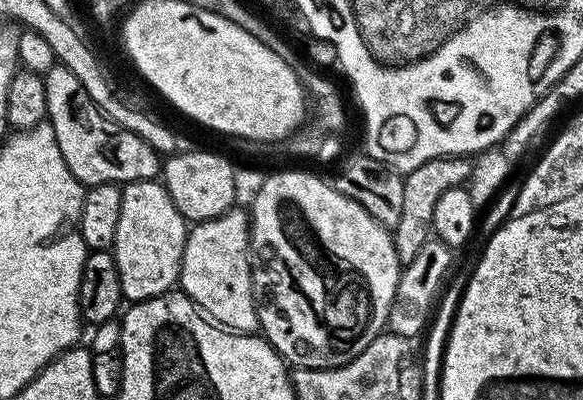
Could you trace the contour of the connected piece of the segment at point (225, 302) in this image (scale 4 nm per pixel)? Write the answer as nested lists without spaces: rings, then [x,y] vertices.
[[[234,207],[189,229],[181,264],[180,288],[216,324],[235,333],[258,332],[257,304],[253,302],[253,262],[249,252],[249,214]]]

